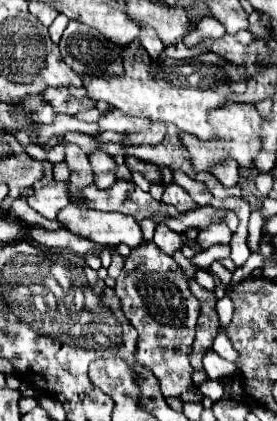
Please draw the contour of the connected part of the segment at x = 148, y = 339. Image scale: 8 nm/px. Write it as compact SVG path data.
M179 273L175 279L159 279L159 283L135 283L135 279L119 275L115 293L121 301L125 317L139 331L135 361L153 371L165 397L175 397L187 391L193 385L193 367L189 361L199 317L199 299L195 299L189 289L189 277Z

